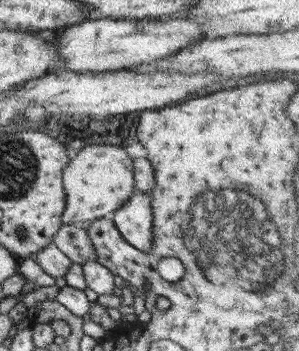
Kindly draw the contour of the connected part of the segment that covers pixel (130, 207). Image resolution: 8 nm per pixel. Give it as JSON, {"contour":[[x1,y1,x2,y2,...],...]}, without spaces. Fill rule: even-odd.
{"contour":[[135,190,123,206,110,217,121,236,131,246,149,252,152,250,152,206,151,196]]}

